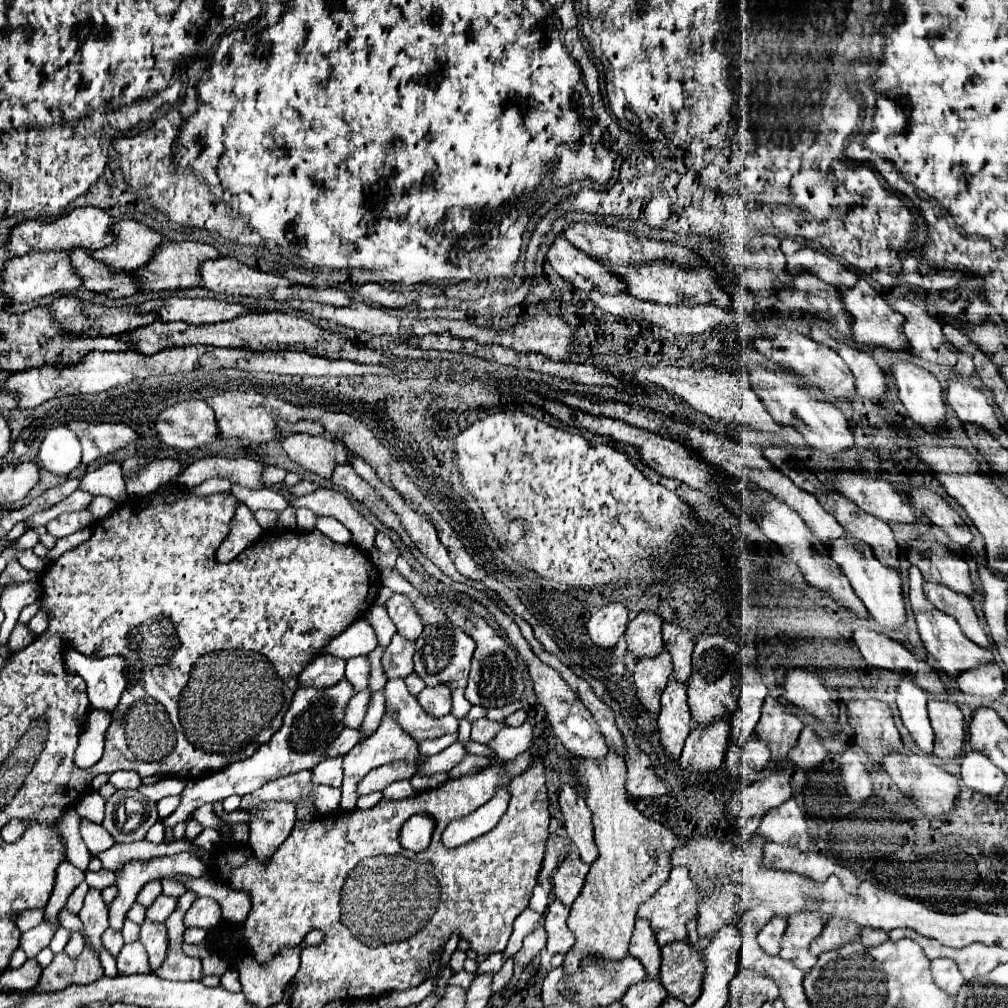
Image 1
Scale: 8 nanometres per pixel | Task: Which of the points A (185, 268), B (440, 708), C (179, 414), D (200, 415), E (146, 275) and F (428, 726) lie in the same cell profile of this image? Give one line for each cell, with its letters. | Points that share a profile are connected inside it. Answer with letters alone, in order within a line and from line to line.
A E
B
C D
F

